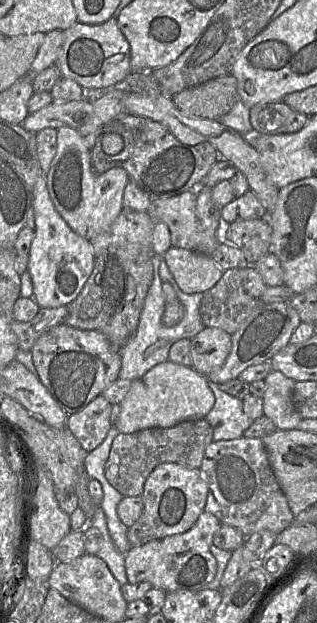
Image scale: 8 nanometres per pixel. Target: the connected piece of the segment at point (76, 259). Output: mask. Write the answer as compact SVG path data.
M40 175L32 189L35 237L32 241L28 270L33 283L33 298L40 308L67 306L82 291L94 268L91 242L73 231L56 210L47 189L45 175Z

